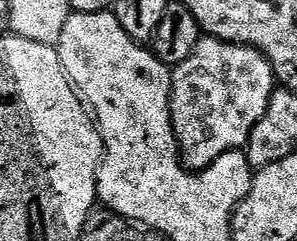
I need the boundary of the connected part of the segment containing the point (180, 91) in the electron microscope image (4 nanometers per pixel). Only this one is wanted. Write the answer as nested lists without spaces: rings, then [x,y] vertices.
[[[200,36],[193,55],[189,55],[185,63],[171,69],[171,118],[184,166],[192,171],[207,169],[221,159],[221,155],[242,150],[253,127],[265,115],[276,88],[273,67],[265,55],[261,55],[261,51],[250,49],[248,45],[218,41],[216,37]]]

